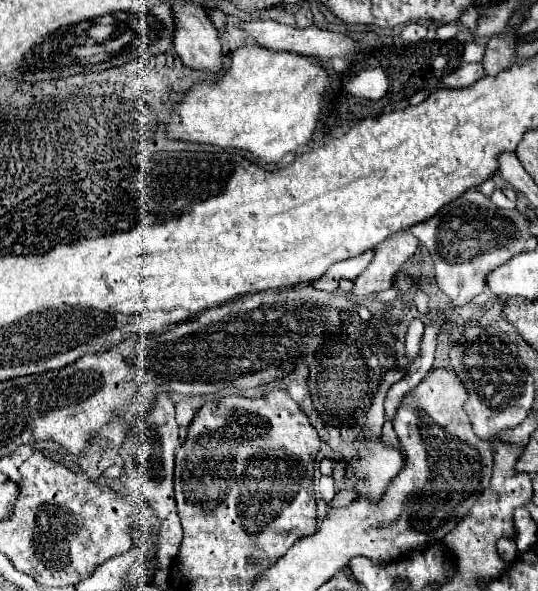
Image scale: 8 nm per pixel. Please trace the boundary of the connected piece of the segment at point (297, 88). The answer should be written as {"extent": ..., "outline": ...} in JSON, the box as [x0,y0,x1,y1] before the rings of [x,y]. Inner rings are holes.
{"extent":[166,43,328,163],"outline":[[[250,43],[232,53],[232,61],[218,81],[194,83],[184,93],[180,105],[170,115],[170,121],[166,125],[166,137],[176,141],[218,145],[224,149],[244,149],[264,163],[276,163],[288,151],[296,151],[296,147],[310,141],[318,123],[320,107],[324,103],[322,99],[328,91],[328,75],[318,63],[312,63],[296,53],[266,51],[264,47],[254,47]]]}

